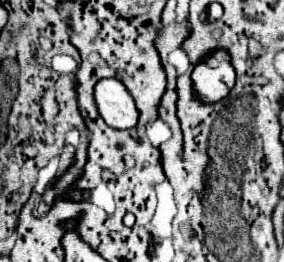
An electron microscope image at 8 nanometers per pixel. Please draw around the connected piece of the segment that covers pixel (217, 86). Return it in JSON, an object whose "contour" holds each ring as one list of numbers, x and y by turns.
{"contour":[[211,50,193,66,193,96,205,104,221,102,235,86,235,70,227,50]]}

